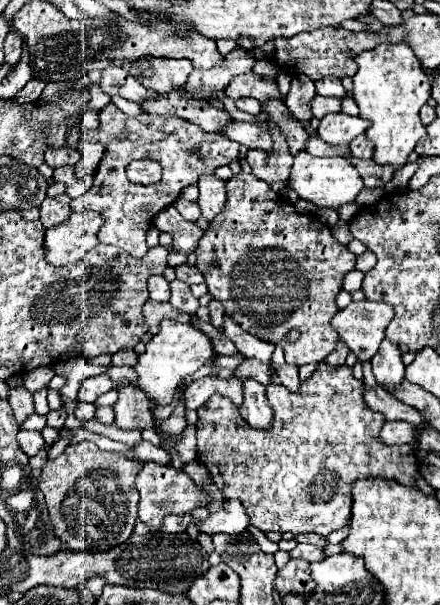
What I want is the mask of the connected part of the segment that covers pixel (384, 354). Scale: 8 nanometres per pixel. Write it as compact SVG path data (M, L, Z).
M383 340L377 354L371 358L371 366L377 384L387 388L389 392L393 392L403 382L405 364L401 362L401 352L397 344Z

